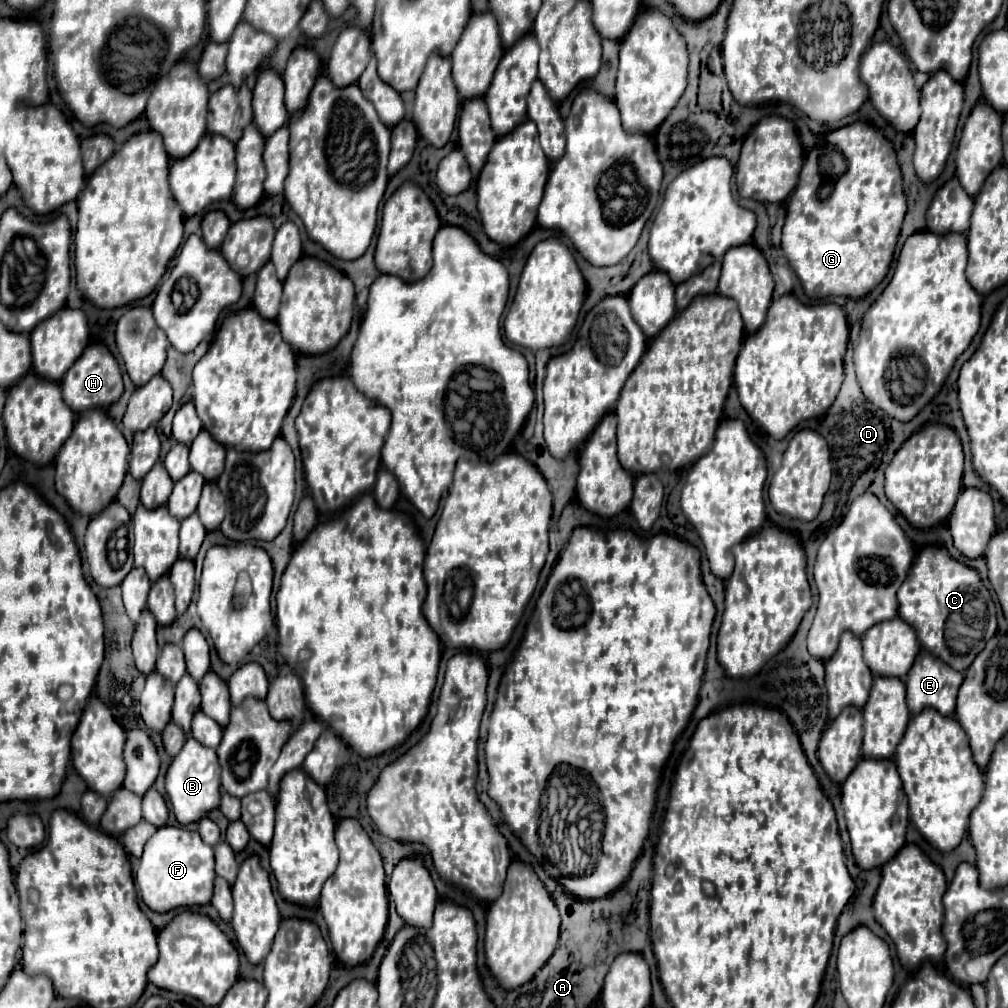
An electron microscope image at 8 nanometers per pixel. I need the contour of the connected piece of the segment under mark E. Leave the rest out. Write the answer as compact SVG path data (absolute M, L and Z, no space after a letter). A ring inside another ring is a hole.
M921 650L915 664L907 672L907 706L911 714L919 714L923 708L935 708L943 716L953 716L955 696L963 676L933 656Z

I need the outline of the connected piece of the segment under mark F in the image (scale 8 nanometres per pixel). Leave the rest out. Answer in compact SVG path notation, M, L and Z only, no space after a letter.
M161 826L145 844L141 866L135 882L145 904L157 912L167 912L179 906L197 906L211 900L213 892L213 848L203 844L195 830Z

